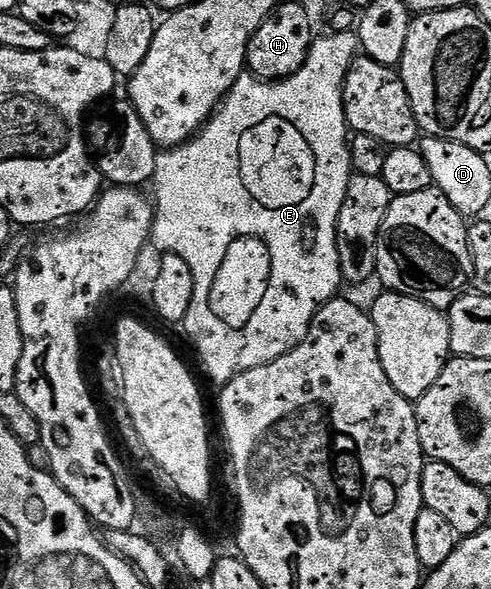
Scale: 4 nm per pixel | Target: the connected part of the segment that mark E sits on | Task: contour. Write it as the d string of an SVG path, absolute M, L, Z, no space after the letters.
M330 32L327 37L318 36L314 40L313 46L309 48L307 59L303 63L303 67L299 71L295 71L291 76L284 77L282 81L263 81L260 77L252 75L242 75L235 84L231 87L231 91L225 96L225 100L217 107L216 113L205 122L200 133L191 140L185 141L182 145L178 145L176 149L165 149L158 152L157 162L155 163L155 175L151 182L151 190L153 189L152 196L155 198L155 212L153 215L153 231L151 234L151 245L159 249L162 254L174 253L191 269L191 275L194 276L194 299L190 305L190 310L183 322L183 329L189 332L189 337L193 340L193 345L197 348L197 353L201 356L201 361L205 364L205 369L209 372L209 377L213 381L218 381L218 386L224 387L238 377L240 373L251 371L255 367L263 367L267 363L271 363L275 359L279 359L287 351L291 351L298 343L309 333L309 328L313 322L313 317L317 313L320 306L326 305L332 301L334 297L338 296L340 285L343 285L343 278L341 276L341 264L339 263L339 251L337 250L337 220L339 219L339 211L345 206L345 196L347 195L347 187L349 186L349 179L351 176L351 166L349 163L349 138L351 130L349 124L345 121L345 112L343 111L343 87L345 86L345 76L351 67L353 58L359 49L359 42L352 32L350 33L332 33Z

